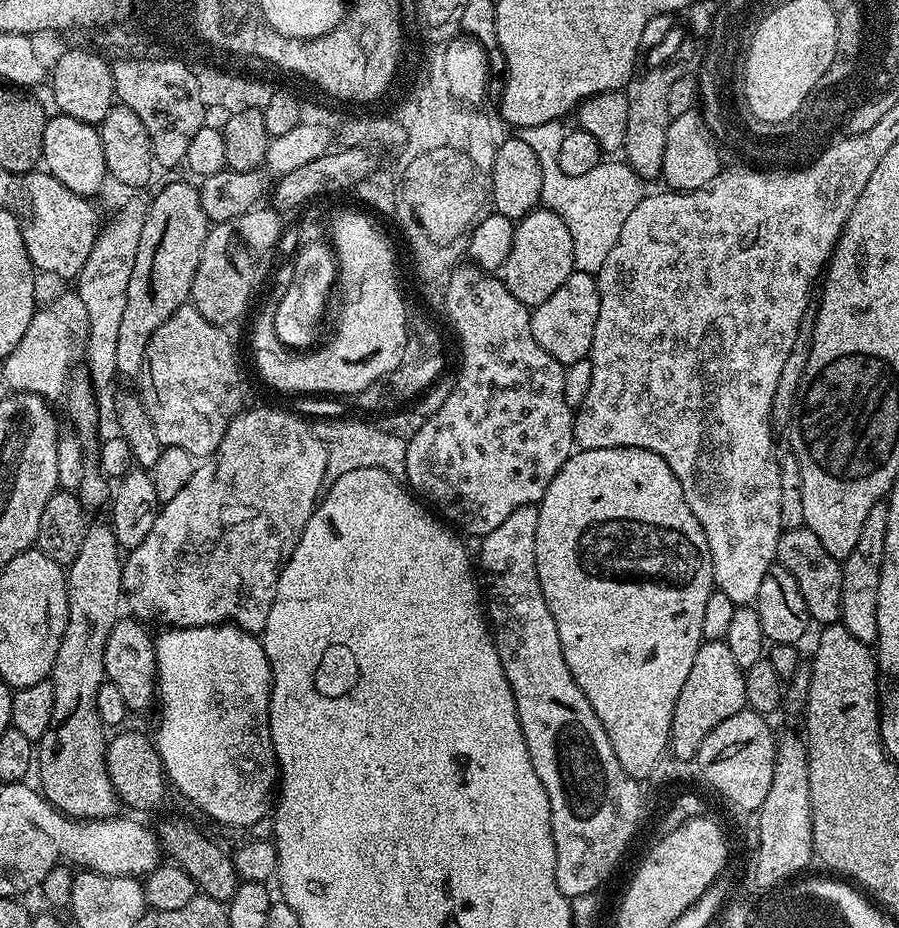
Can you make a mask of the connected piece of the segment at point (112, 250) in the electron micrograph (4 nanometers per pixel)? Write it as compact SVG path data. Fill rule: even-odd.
M143 203L128 204L109 224L107 221L106 227L96 233L90 258L86 258L74 284L75 292L82 298L82 306L86 306L88 319L86 371L92 379L93 388L97 390L110 387L112 376L117 375L118 325L122 323L122 310L126 307L126 286L130 286L130 273L134 271L134 258L138 254L138 238L142 238L145 211Z

